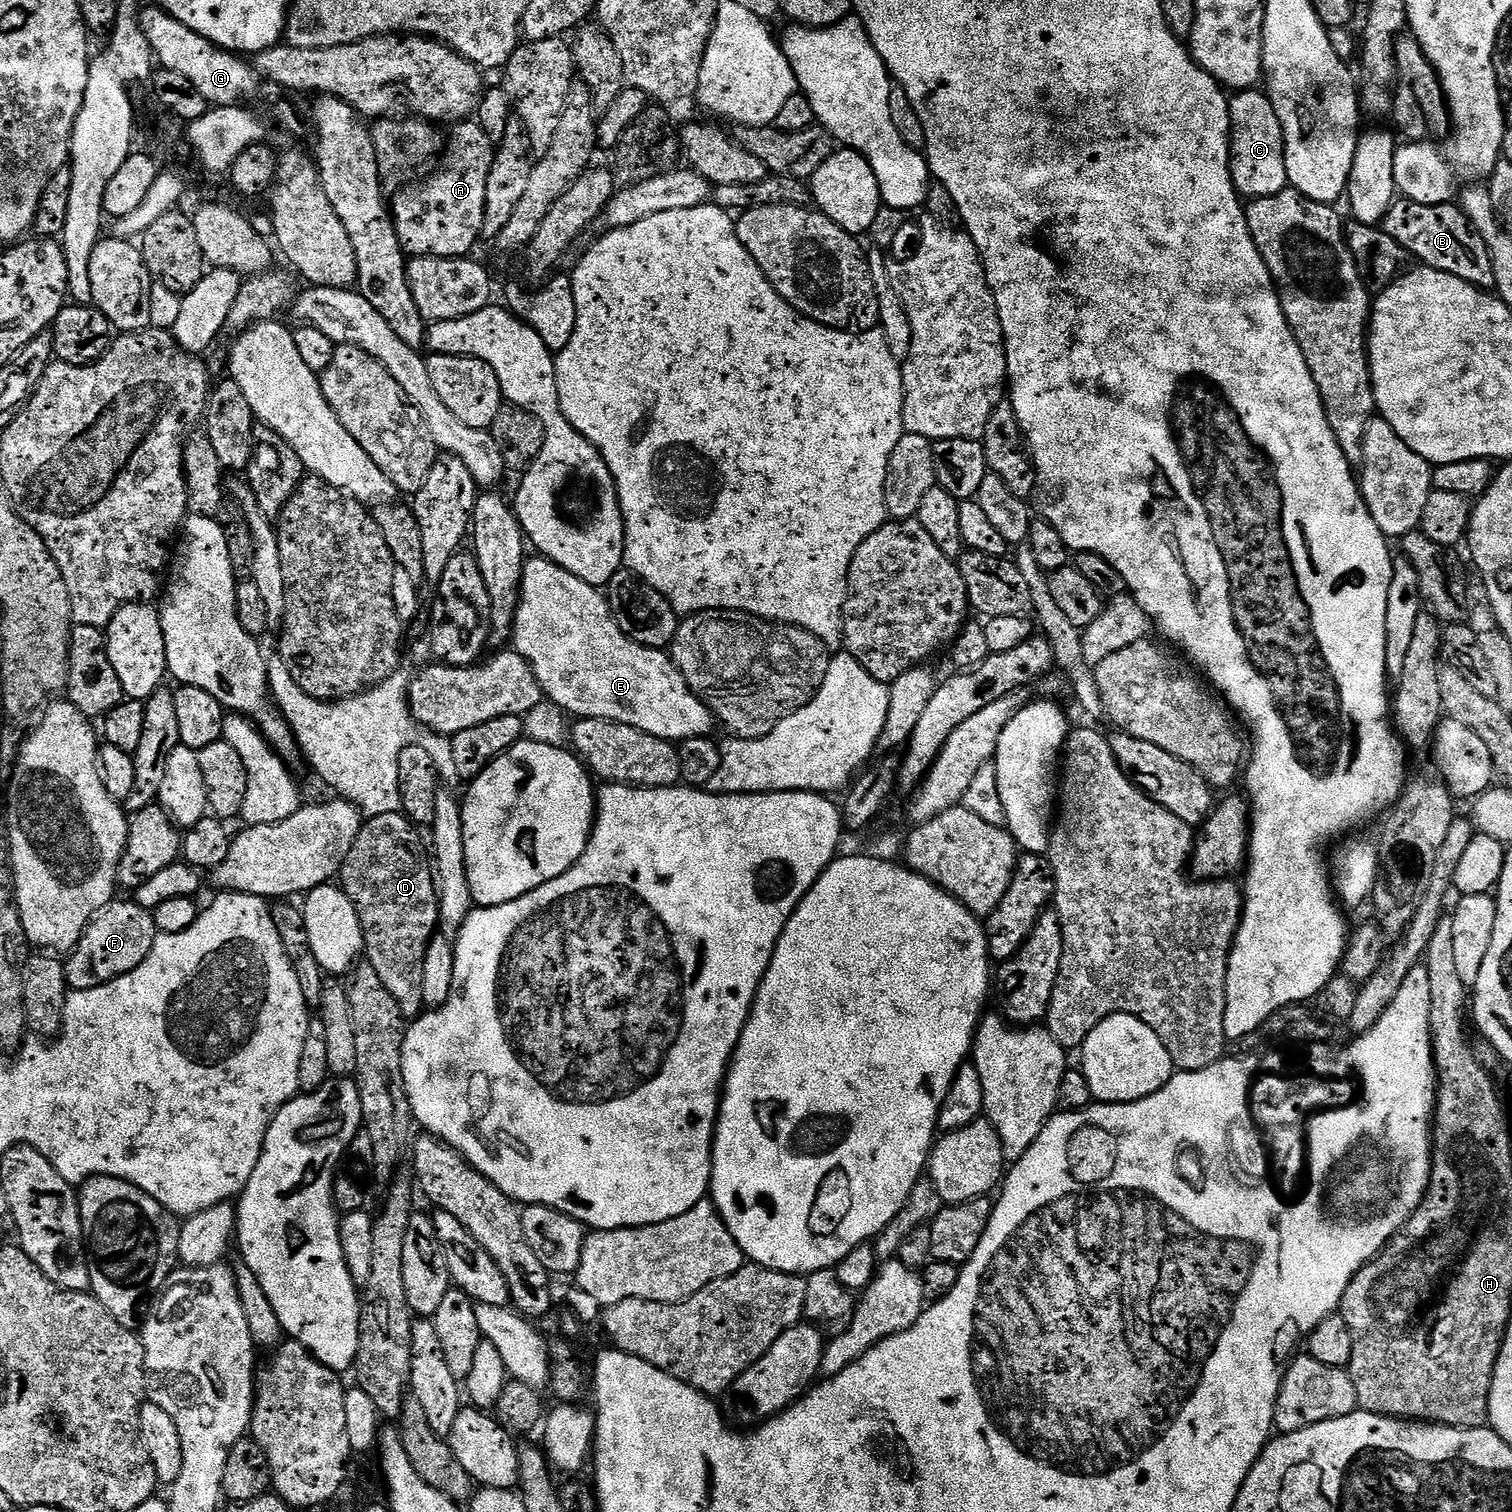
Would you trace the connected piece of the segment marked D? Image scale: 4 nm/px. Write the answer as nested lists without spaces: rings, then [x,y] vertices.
[[[400,812],[367,817],[360,825],[358,838],[354,838],[354,846],[350,846],[350,854],[346,854],[346,862],[342,862],[338,877],[339,887],[350,898],[362,926],[366,962],[374,966],[378,978],[382,978],[382,984],[390,990],[390,998],[398,1002],[398,1010],[402,1010],[405,1018],[415,1018],[425,1011],[422,998],[423,966],[426,950],[440,926],[438,881],[434,875],[429,845],[425,837],[424,840],[420,837],[420,832],[421,829]]]

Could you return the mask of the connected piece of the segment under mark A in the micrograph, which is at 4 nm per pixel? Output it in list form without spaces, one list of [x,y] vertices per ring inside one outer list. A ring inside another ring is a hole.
[[[469,118],[453,128],[456,129],[452,136],[450,132],[447,137],[446,151],[442,156],[445,168],[433,176],[425,175],[419,182],[401,187],[393,195],[397,196],[390,200],[398,242],[412,258],[464,258],[482,240],[486,214],[486,178],[490,178],[490,166],[494,166],[496,144],[475,119]]]

